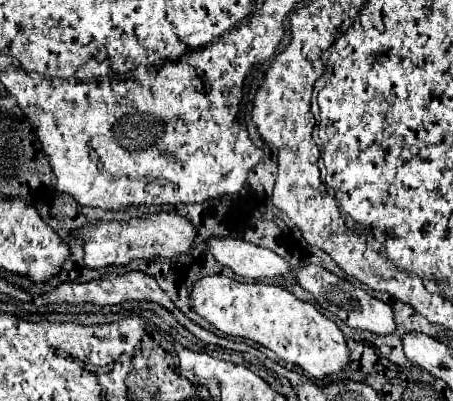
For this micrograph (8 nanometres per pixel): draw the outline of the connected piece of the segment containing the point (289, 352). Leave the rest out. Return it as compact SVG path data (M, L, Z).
M221 274L215 276L205 276L201 278L191 292L193 298L193 306L197 310L199 316L203 316L205 320L209 320L217 330L221 330L223 334L229 336L241 336L241 338L249 338L255 344L261 344L265 348L269 348L271 352L275 352L279 356L281 362L287 364L297 364L301 366L307 374L311 374L313 378L325 378L331 372L339 372L347 366L349 362L349 352L347 352L347 344L345 344L345 336L341 334L341 330L337 328L337 324L333 320L329 320L327 316L323 316L313 304L303 302L299 298L295 298L291 292L283 290L281 286L273 286L273 284L261 284L261 282L235 282L231 278L225 278Z

